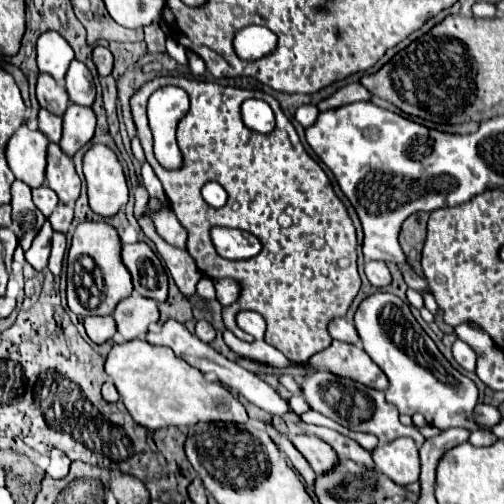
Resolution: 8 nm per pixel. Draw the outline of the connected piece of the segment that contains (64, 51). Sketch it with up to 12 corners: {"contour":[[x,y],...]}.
{"contour":[[54,30],[36,42],[38,68],[64,84],[74,50]]}

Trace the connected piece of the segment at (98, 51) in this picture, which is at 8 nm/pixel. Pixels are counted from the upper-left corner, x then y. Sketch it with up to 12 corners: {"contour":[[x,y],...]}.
{"contour":[[94,48],[100,76],[110,76],[114,56],[108,48]]}

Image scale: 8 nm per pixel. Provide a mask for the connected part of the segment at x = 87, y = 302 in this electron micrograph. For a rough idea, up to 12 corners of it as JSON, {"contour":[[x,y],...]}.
{"contour":[[80,222],[68,308],[108,316],[132,294],[114,226]]}

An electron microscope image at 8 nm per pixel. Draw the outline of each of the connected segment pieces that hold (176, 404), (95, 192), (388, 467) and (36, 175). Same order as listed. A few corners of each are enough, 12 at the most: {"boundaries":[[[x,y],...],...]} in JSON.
{"boundaries":[[[112,346],[106,374],[148,430],[248,422],[166,346]],[[108,146],[84,154],[90,208],[114,216],[128,202],[122,164]],[[396,438],[372,450],[380,472],[400,486],[420,476],[418,446]],[[22,124],[6,146],[10,170],[44,184],[48,138]]]}

